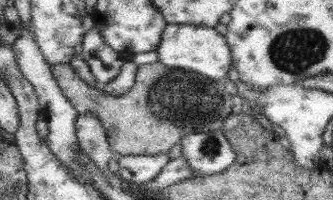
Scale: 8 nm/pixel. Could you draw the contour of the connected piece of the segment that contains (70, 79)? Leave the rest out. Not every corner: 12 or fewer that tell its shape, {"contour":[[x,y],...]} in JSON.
{"contour":[[159,61],[123,95],[50,64],[77,113],[121,155],[168,153],[221,130],[237,109],[223,81]]}

